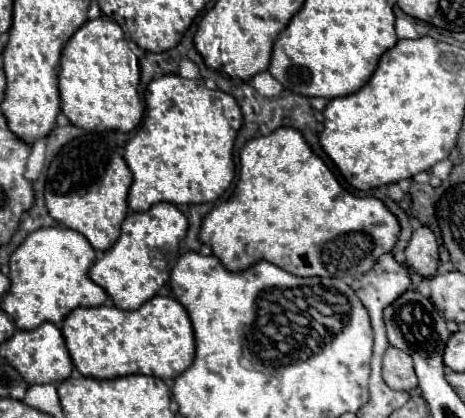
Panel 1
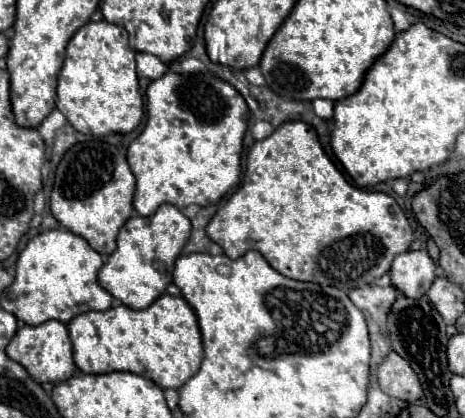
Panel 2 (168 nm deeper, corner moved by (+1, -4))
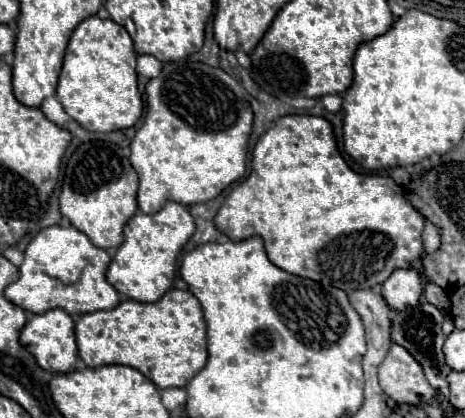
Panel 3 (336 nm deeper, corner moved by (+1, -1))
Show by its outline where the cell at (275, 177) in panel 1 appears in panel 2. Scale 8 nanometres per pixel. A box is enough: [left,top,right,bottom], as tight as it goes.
[205,121,413,291]

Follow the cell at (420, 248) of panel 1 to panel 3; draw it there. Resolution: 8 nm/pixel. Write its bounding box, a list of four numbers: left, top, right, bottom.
[381,268,423,312]

